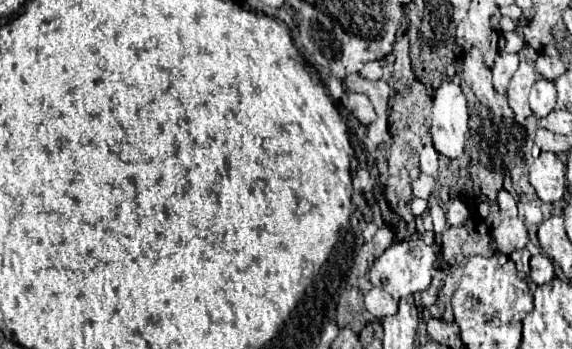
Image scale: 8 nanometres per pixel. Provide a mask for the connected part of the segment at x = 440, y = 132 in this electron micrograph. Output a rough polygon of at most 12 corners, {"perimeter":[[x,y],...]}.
{"perimeter":[[442,83],[432,105],[432,145],[456,159],[468,133],[466,97]]}

